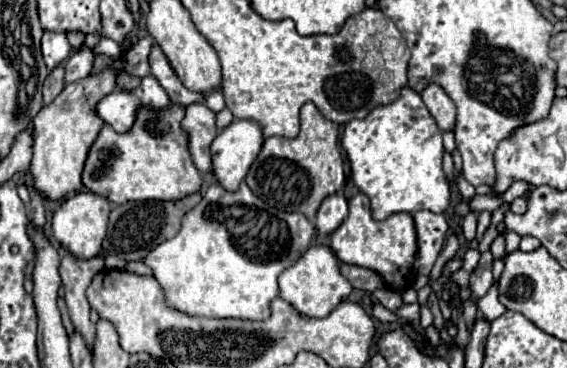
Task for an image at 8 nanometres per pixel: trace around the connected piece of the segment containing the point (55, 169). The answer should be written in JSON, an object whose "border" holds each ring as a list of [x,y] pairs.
{"border":[[[142,37],[138,39],[128,51],[122,53],[124,69],[108,67],[104,71],[90,73],[84,79],[78,79],[74,83],[68,83],[64,91],[50,103],[40,109],[40,113],[34,117],[34,155],[30,171],[34,175],[34,185],[40,193],[44,193],[50,199],[64,199],[66,195],[78,193],[84,189],[82,185],[82,169],[84,161],[88,157],[88,151],[92,143],[96,141],[100,129],[104,127],[104,121],[96,115],[96,105],[102,97],[110,95],[118,89],[118,75],[126,73],[130,77],[146,77],[150,73],[148,67],[148,53],[154,39]]]}

